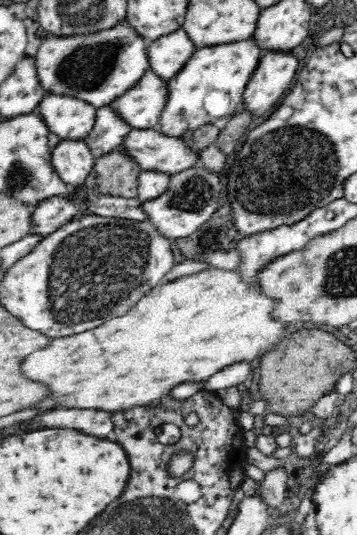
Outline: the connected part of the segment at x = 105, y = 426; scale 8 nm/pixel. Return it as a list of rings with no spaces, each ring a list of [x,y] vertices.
[[[55,410],[45,416],[37,418],[39,424],[33,424],[33,428],[43,426],[59,426],[59,428],[79,428],[87,434],[95,436],[107,436],[113,430],[113,423],[109,411],[103,410]]]

